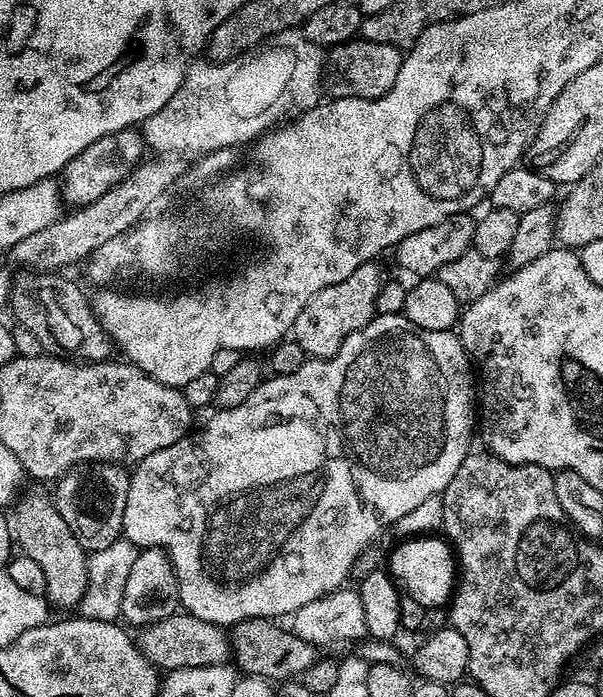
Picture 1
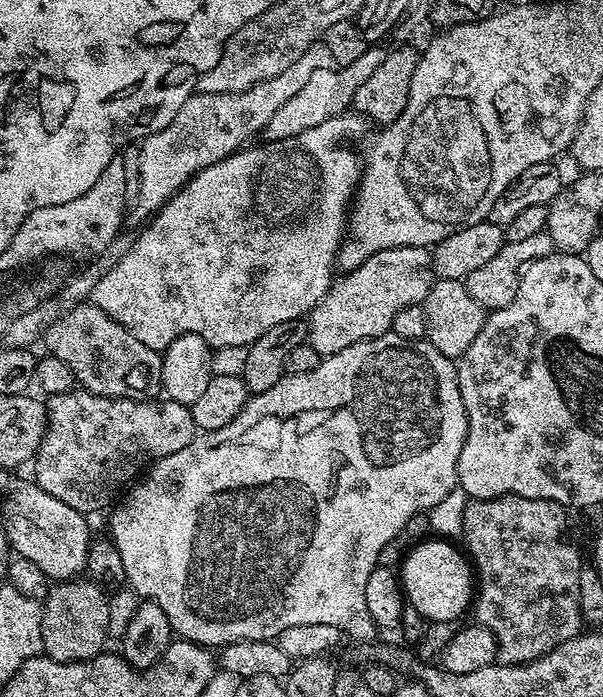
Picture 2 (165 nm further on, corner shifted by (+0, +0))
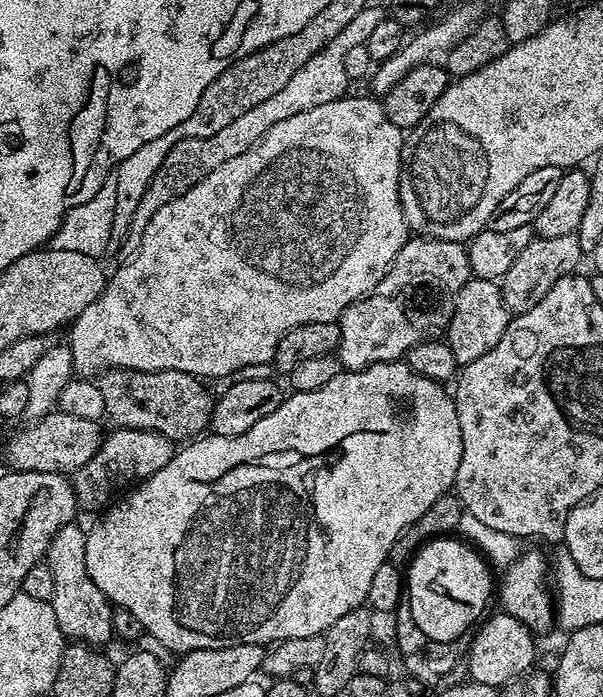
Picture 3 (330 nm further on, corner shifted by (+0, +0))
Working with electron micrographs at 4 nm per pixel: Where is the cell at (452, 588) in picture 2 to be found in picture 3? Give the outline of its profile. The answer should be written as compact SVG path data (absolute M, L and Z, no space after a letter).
M437 538L420 545L406 568L406 603L410 606L410 614L414 614L414 622L418 622L418 630L422 630L425 641L450 642L465 635L485 615L484 607L487 606L488 599L491 596L493 599L494 596L494 576L492 580L487 567L489 565L485 557L473 545L460 538Z

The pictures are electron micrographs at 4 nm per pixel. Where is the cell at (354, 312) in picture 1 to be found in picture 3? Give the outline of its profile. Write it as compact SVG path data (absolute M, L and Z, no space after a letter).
M413 235L402 246L375 290L356 300L341 314L338 321L341 369L357 372L371 364L386 364L407 357L415 344L439 337L448 327L458 290L471 279L468 250L461 241Z

